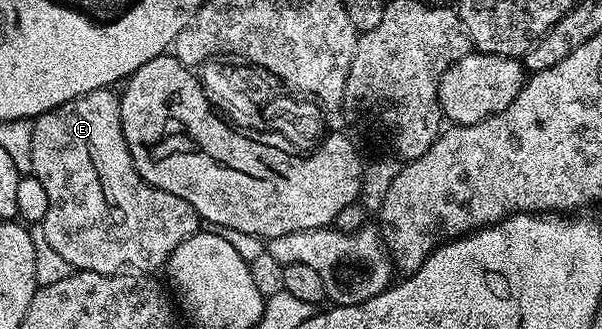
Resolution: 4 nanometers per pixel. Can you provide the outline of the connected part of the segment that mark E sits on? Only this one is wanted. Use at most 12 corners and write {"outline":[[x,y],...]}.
{"outline":[[113,90],[32,124],[40,235],[74,271],[154,273],[198,234],[135,169]]}

